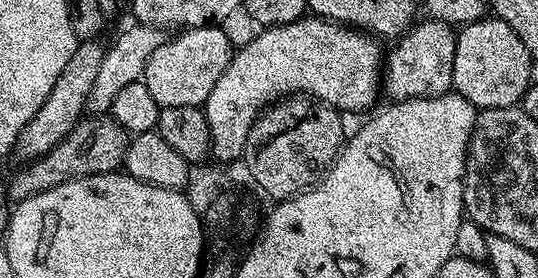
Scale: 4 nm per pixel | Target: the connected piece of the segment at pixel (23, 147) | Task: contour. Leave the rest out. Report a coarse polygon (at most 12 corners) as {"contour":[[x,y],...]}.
{"contour":[[78,42],[41,111],[19,132],[34,159],[84,116],[101,53]]}

